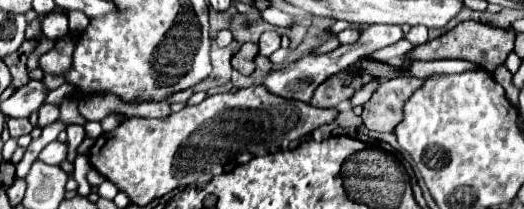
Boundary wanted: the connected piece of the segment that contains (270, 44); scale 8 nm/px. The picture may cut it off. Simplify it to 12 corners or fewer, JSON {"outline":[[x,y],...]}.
{"outline":[[264,31],[258,47],[260,55],[270,57],[280,49],[280,35]]}

